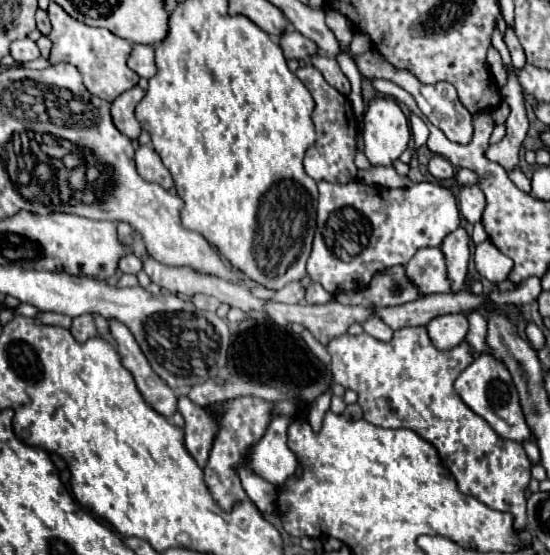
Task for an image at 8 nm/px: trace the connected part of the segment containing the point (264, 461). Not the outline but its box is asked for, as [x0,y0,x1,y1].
[247,413,299,485]

